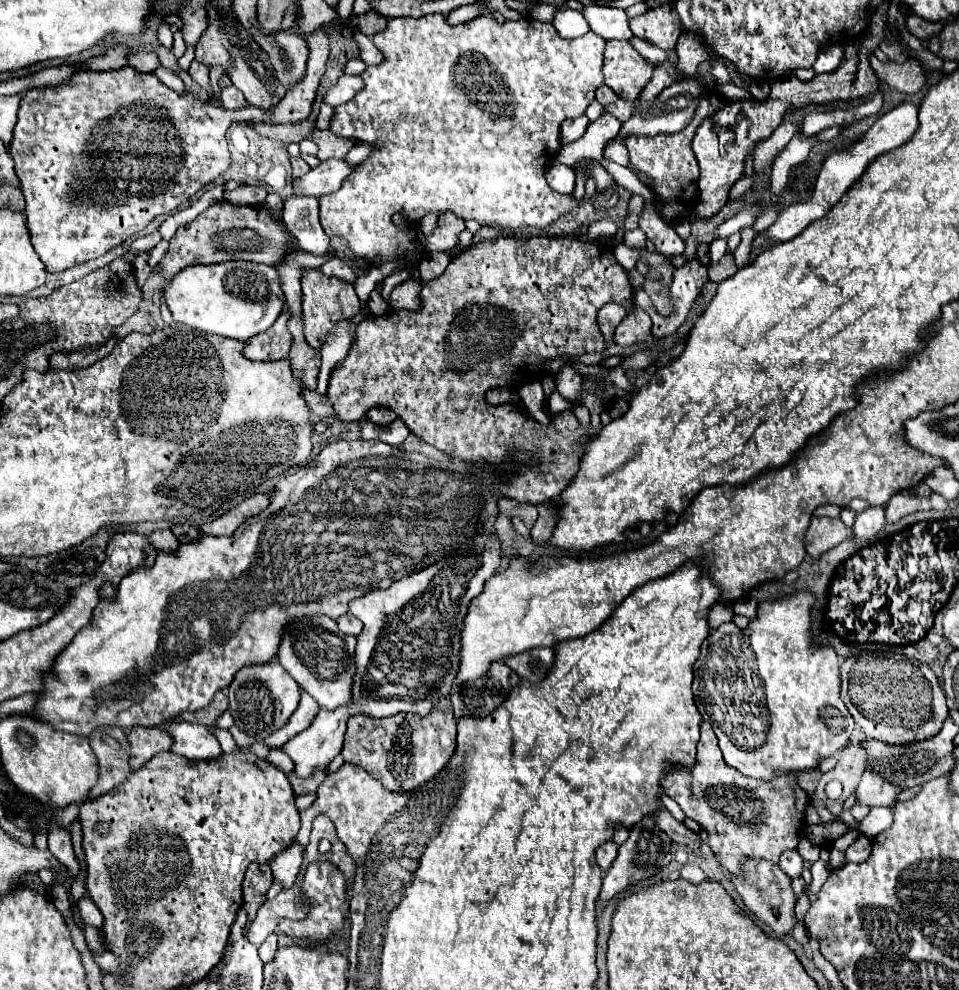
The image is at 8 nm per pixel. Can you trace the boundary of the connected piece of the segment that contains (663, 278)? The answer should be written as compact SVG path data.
M639 251L639 259L643 259L649 265L649 273L645 273L645 283L643 283L643 291L651 297L655 309L659 315L671 315L673 305L669 301L669 287L671 287L671 271L673 265L659 253L651 253L651 251Z

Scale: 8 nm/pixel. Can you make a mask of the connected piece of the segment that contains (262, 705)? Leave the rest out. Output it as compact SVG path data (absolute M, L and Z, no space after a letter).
M277 661L267 665L251 665L243 667L233 683L227 687L229 693L229 713L239 729L251 731L251 737L255 739L267 739L273 731L281 729L291 713L297 709L299 703L299 685L283 667L279 667Z

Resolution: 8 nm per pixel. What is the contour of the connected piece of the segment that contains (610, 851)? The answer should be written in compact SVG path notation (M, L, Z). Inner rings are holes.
M605 841L603 845L597 847L595 851L595 859L597 859L597 865L603 869L603 873L611 867L611 863L615 861L617 857L617 845L613 841Z

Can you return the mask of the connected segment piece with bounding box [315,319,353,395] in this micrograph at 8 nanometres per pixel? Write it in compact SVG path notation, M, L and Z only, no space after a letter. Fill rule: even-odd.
M341 319L333 325L333 329L329 331L323 347L321 347L321 355L323 355L323 365L319 371L319 383L317 383L317 393L325 395L327 391L327 381L329 381L329 373L331 367L335 367L349 351L351 347L351 327L353 327L353 319Z

